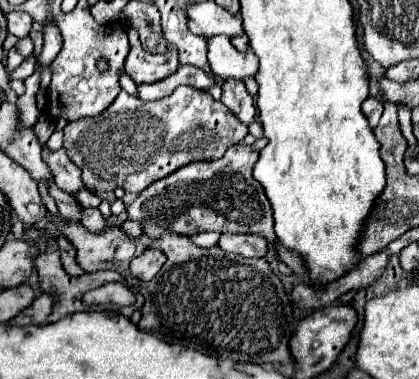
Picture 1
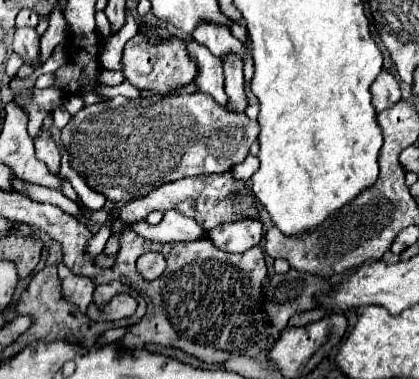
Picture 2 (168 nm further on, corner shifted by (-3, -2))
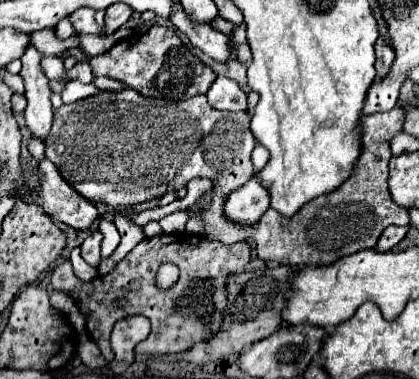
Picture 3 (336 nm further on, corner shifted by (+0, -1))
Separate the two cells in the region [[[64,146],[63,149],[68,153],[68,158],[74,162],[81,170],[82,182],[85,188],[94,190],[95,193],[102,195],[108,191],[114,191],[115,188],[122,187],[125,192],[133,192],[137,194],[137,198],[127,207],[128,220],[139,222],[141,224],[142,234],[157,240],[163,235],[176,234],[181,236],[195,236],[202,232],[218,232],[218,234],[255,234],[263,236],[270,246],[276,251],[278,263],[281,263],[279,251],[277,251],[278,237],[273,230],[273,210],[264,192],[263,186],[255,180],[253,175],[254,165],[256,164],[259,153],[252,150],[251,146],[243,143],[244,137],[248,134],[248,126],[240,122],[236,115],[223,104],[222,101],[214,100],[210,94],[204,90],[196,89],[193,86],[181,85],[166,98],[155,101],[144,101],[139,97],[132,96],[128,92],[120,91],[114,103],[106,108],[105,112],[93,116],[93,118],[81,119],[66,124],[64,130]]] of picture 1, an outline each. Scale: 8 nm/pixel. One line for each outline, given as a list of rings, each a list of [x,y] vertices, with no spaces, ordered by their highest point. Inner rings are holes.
[[[181,85],[170,96],[155,101],[144,101],[122,89],[105,112],[93,118],[70,122],[66,124],[63,132],[63,149],[68,153],[70,161],[80,168],[85,188],[102,195],[114,191],[117,186],[121,186],[125,192],[138,194],[156,180],[161,180],[177,171],[181,166],[196,161],[221,158],[228,148],[243,143],[249,130],[248,126],[240,122],[222,101],[214,100],[204,90]]]
[[[238,143],[228,148],[221,158],[201,160],[181,166],[177,171],[161,180],[156,180],[143,192],[137,194],[138,197],[127,207],[128,220],[139,222],[143,228],[142,234],[152,240],[169,234],[191,237],[202,232],[218,232],[221,235],[226,233],[261,235],[274,248],[277,261],[281,263],[277,251],[278,237],[273,230],[272,206],[263,186],[259,185],[253,175],[258,158],[259,153],[252,150],[251,146]]]

